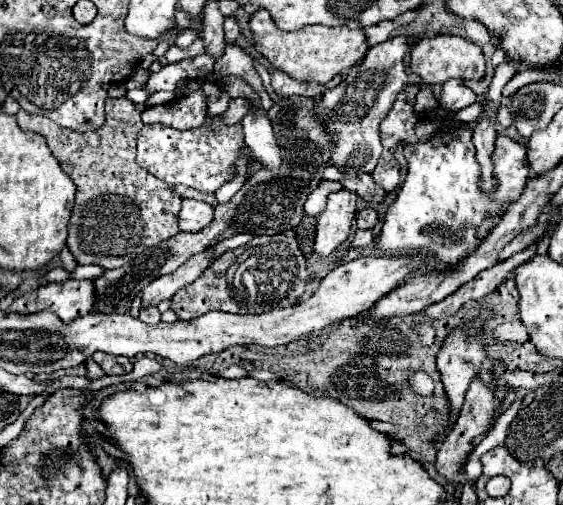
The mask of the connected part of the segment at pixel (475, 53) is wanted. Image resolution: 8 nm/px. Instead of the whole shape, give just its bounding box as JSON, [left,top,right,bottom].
[410,36,486,84]

